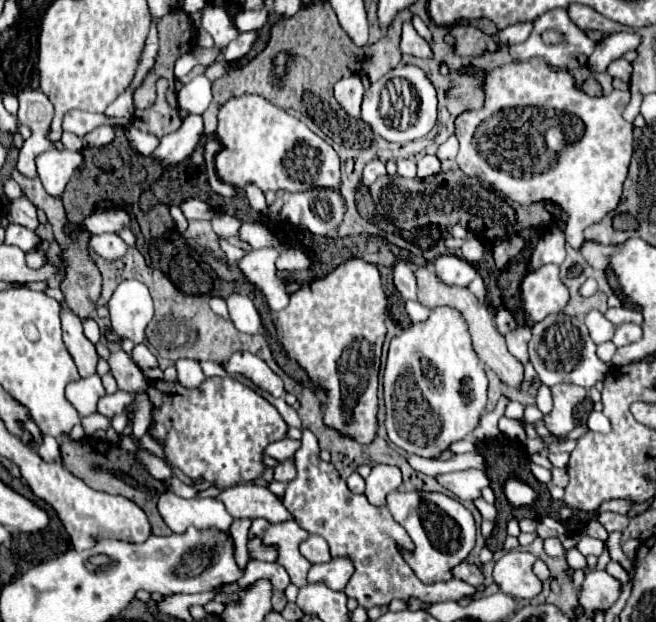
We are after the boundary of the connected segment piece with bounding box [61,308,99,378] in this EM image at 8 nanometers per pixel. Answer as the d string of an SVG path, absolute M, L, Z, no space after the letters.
M61 308L61 324L63 324L63 342L69 350L69 354L73 356L79 374L91 376L95 374L97 368L97 350L95 344L83 334L83 326L81 326L81 318L77 314L73 314L69 308Z

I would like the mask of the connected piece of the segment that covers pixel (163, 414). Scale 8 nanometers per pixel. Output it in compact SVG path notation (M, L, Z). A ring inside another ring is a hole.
M123 350L109 354L107 362L119 390L149 392L153 404L149 436L163 446L167 462L177 466L189 478L203 476L217 488L247 484L261 478L265 468L261 462L263 448L285 438L287 434L287 424L279 416L277 408L235 378L207 378L199 388L187 390L179 384L167 384L163 380L147 384L139 366Z

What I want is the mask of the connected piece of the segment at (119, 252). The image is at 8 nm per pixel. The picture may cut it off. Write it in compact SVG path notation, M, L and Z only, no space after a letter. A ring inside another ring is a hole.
M99 234L91 238L91 250L107 260L117 260L127 252L127 244L117 234Z

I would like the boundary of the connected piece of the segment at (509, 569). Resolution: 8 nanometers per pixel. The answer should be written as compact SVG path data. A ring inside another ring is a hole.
M511 550L503 554L493 568L493 580L499 584L501 592L523 600L535 598L541 592L541 580L531 570L535 560L537 556L525 550Z

